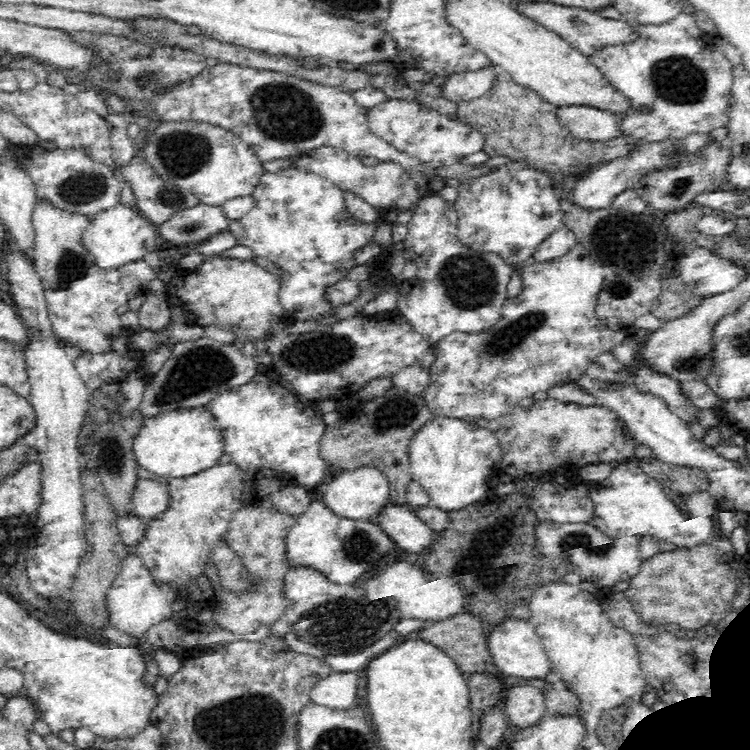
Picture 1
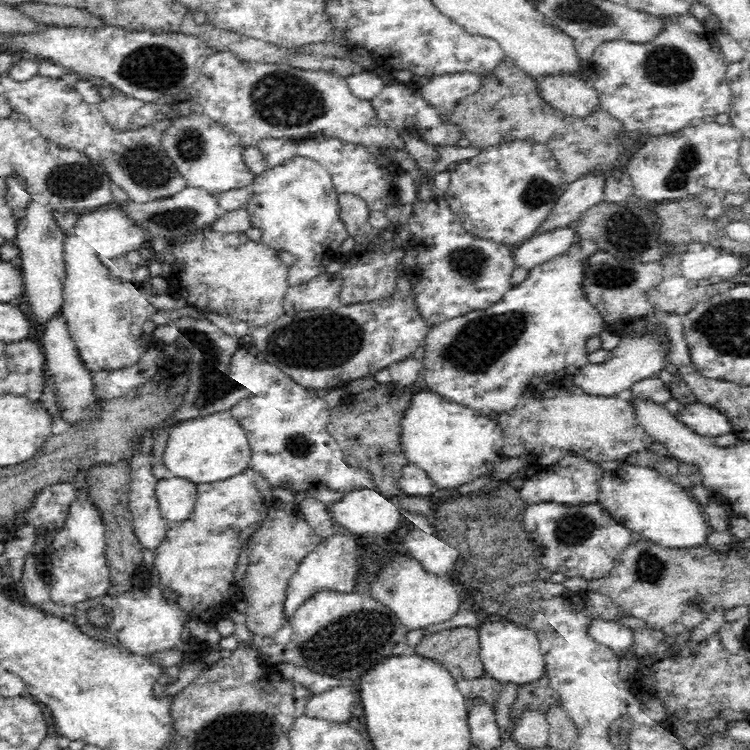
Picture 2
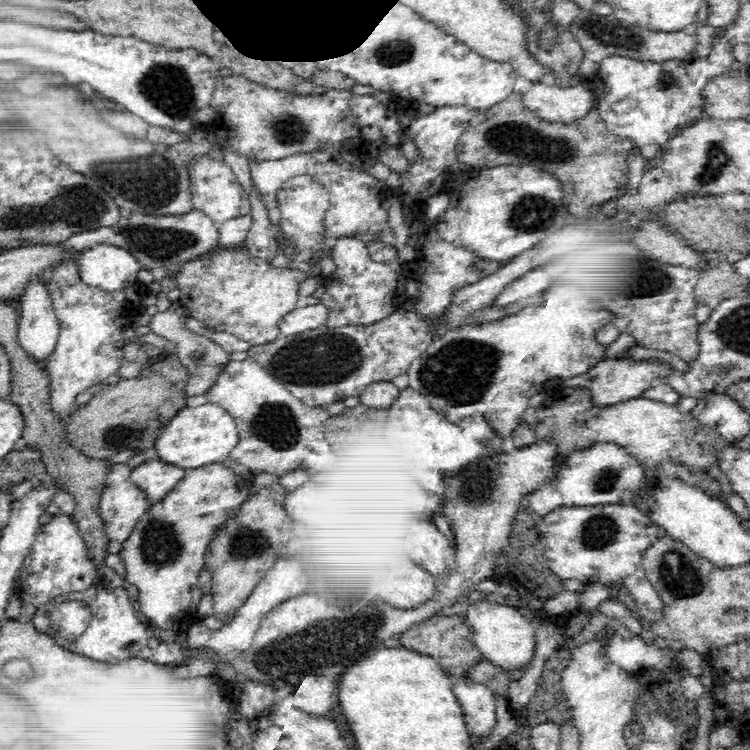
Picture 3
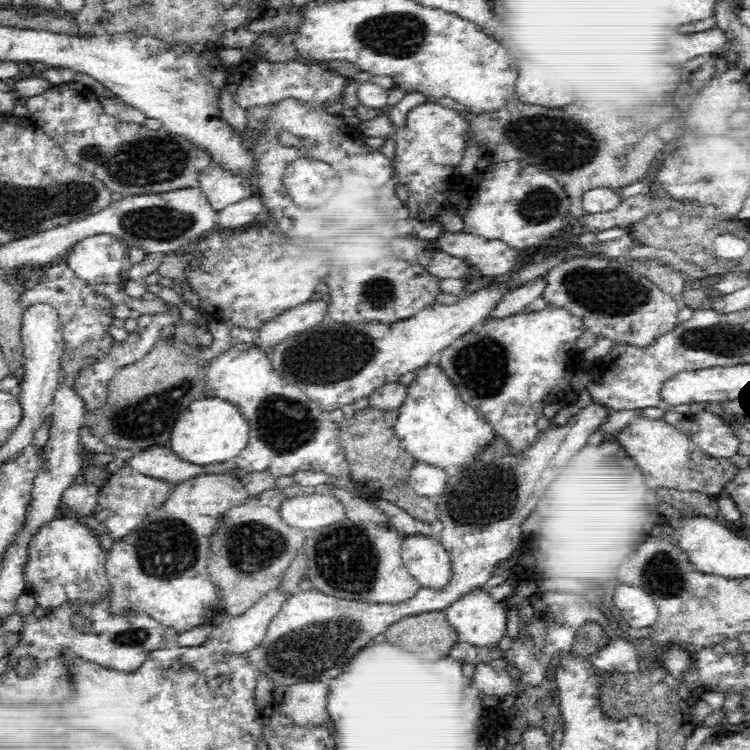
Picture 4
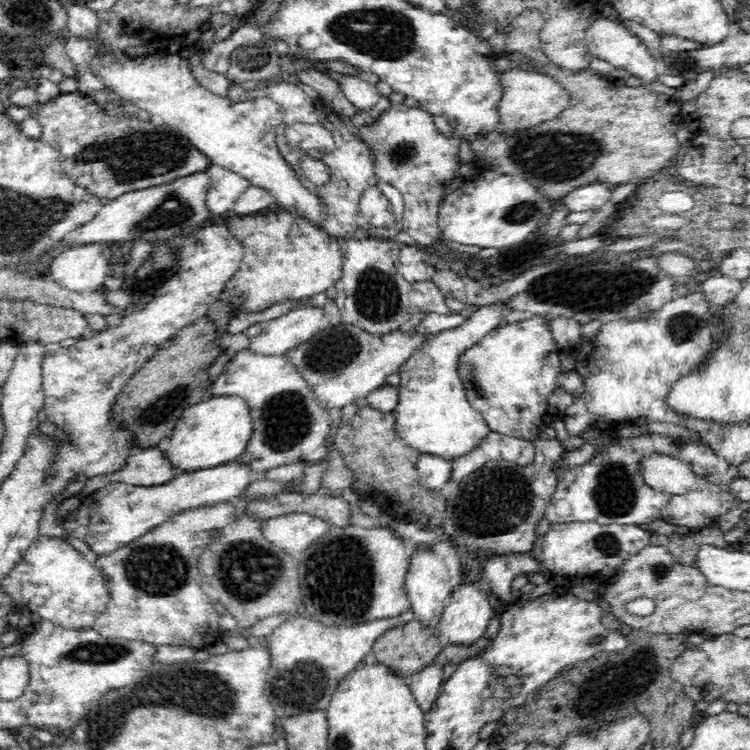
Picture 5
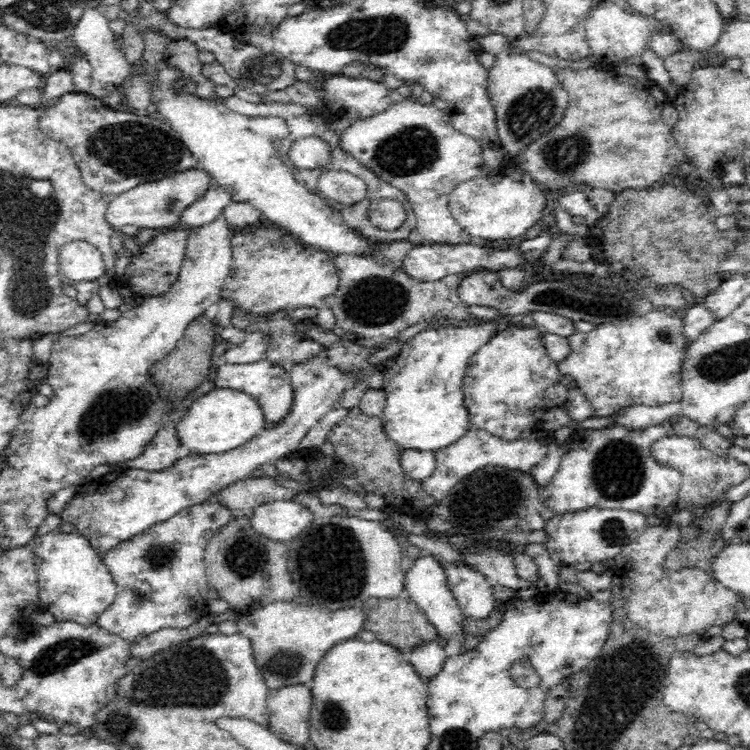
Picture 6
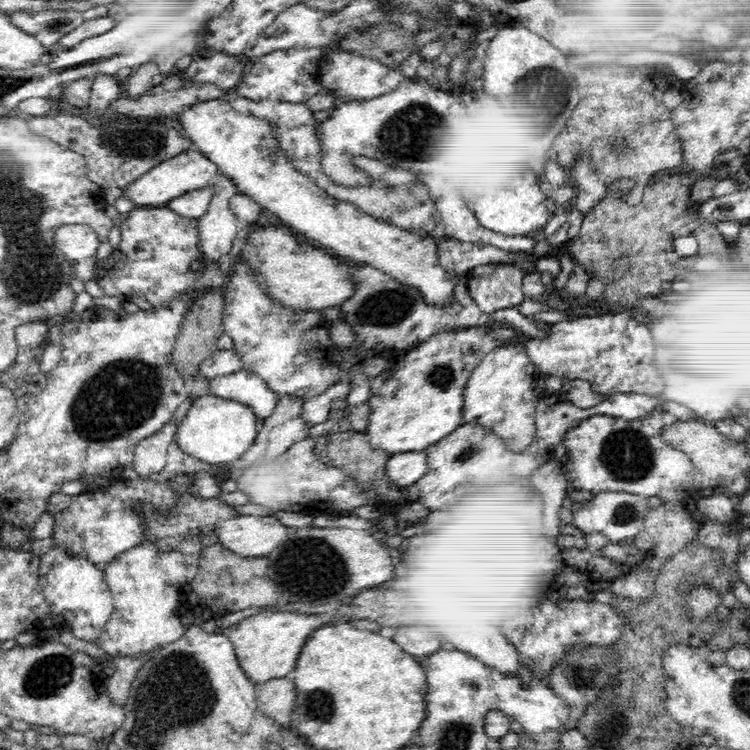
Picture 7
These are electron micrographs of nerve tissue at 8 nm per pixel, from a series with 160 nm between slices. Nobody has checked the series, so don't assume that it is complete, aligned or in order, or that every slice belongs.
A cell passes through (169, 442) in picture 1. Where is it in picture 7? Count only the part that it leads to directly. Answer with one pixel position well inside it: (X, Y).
(216, 432)

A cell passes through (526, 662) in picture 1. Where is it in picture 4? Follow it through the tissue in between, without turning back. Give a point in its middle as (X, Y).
(481, 622)

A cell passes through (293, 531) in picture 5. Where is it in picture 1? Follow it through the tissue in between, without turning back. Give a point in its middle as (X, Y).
(358, 494)

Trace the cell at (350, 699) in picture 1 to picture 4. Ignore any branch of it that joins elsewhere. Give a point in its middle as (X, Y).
(306, 703)

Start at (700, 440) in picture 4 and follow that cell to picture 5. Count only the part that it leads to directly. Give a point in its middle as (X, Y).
(612, 493)

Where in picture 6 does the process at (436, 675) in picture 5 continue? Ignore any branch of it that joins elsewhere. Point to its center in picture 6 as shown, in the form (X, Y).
(428, 661)

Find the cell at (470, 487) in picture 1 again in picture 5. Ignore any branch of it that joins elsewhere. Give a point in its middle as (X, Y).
(436, 418)

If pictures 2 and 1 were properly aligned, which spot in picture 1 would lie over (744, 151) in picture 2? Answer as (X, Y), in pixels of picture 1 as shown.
(746, 164)

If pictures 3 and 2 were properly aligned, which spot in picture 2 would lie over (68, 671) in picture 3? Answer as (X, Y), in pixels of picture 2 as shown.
(96, 676)

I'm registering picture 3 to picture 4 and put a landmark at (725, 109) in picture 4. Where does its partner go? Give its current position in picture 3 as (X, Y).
(729, 92)

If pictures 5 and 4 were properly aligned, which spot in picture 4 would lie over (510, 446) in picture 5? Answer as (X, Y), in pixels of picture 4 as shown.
(501, 442)

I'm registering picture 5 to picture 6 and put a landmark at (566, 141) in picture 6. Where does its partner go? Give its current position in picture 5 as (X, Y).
(562, 148)

